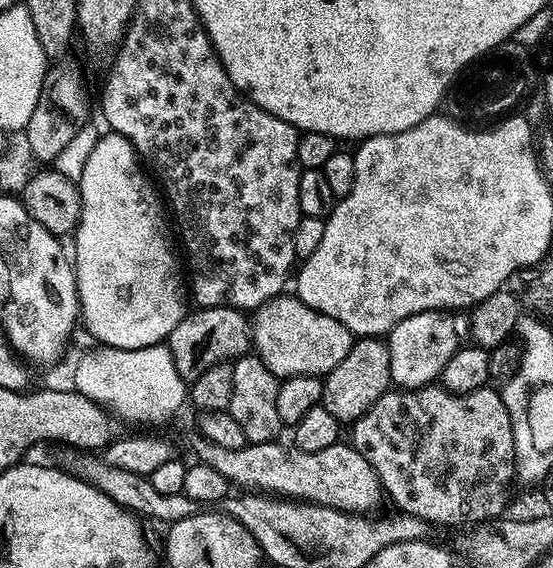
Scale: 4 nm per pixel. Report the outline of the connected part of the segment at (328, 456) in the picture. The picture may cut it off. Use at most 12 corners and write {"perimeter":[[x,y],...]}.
{"perimeter":[[278,440],[208,462],[235,487],[369,515],[384,491],[361,450]]}

